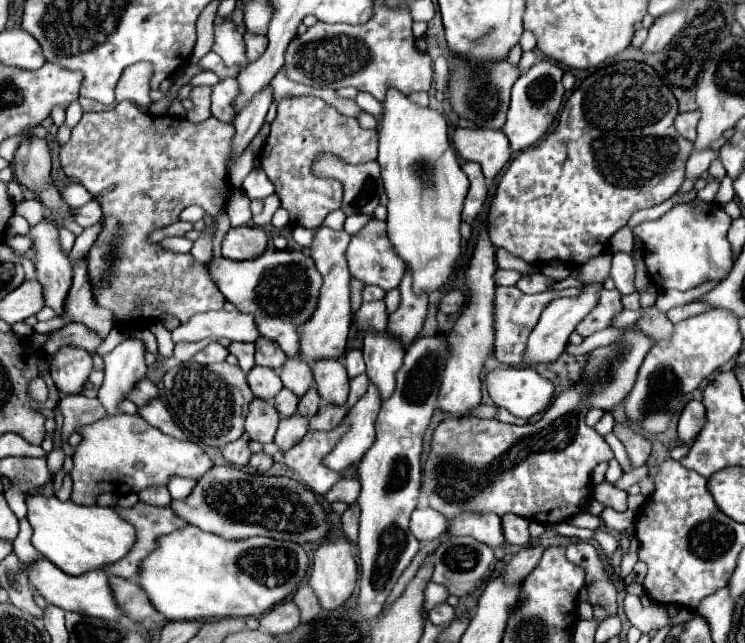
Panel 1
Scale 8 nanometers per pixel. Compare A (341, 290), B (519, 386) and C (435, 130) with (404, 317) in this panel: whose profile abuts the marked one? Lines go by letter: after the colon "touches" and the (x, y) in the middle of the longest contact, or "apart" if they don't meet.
A: apart
B: apart
C: touches (412, 283)

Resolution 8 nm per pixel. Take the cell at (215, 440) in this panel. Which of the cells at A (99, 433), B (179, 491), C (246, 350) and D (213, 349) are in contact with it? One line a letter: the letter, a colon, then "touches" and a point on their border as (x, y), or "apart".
A: touches (199, 444)
B: apart
C: touches (241, 368)
D: touches (207, 364)

